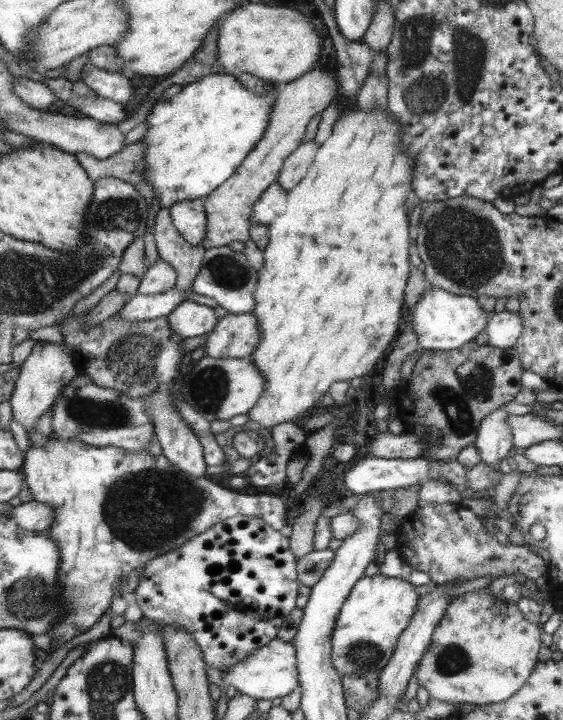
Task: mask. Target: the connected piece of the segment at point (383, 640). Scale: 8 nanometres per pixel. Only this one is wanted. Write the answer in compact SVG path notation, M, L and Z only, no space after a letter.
M365 573L354 584L339 611L334 630L331 635L331 664L339 676L360 676L368 671L378 671L387 664L394 654L395 643L399 642L399 635L409 625L411 615L419 604L419 596L415 593L415 586L410 581L383 576L377 573L373 576Z

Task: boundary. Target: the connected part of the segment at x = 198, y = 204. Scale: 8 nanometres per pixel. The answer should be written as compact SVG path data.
M203 199L183 200L169 207L171 222L182 240L191 247L199 247L206 238L207 222Z

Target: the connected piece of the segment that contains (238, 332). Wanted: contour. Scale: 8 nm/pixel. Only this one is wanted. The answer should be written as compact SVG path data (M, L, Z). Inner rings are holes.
M251 313L227 314L219 320L203 344L209 358L249 359L257 348L258 322Z

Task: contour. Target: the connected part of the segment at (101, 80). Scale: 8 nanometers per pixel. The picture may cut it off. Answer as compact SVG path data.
M89 63L84 64L82 70L85 72L81 78L82 83L95 95L112 100L121 106L131 98L133 89L128 75L109 72Z

